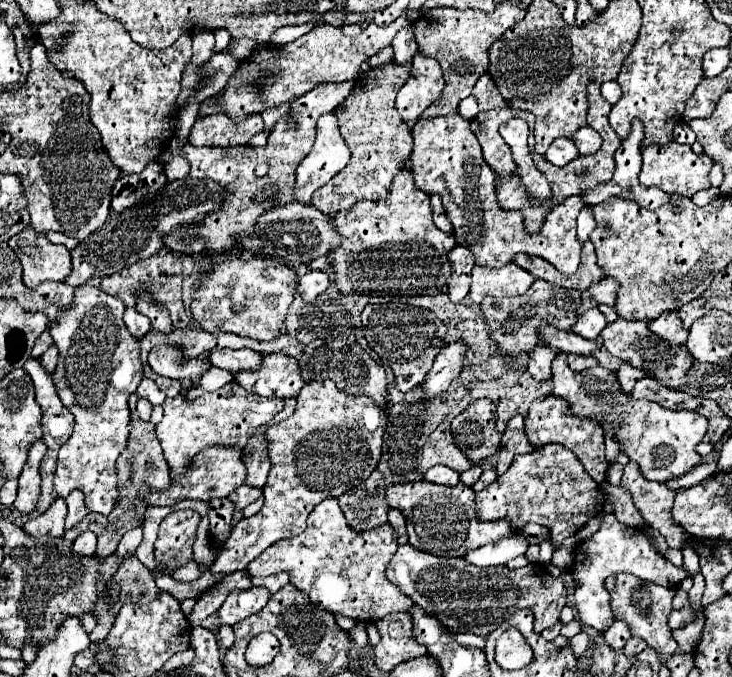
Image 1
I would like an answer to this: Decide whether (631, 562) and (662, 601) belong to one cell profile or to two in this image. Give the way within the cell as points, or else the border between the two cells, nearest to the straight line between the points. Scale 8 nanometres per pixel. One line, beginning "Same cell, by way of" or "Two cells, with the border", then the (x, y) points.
Two cells, with the border (610, 599), (610, 594), (605, 588), (605, 580), (608, 575), (616, 573), (635, 574), (635, 576), (643, 580), (659, 585), (659, 587), (675, 589)

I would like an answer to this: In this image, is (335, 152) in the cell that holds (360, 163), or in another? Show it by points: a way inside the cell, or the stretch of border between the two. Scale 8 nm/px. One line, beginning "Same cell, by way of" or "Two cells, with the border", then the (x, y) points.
Two cells, with the border (311, 204), (314, 191), (328, 183), (336, 173), (339, 173), (346, 167), (351, 159), (350, 150), (340, 133), (338, 118), (335, 112)

